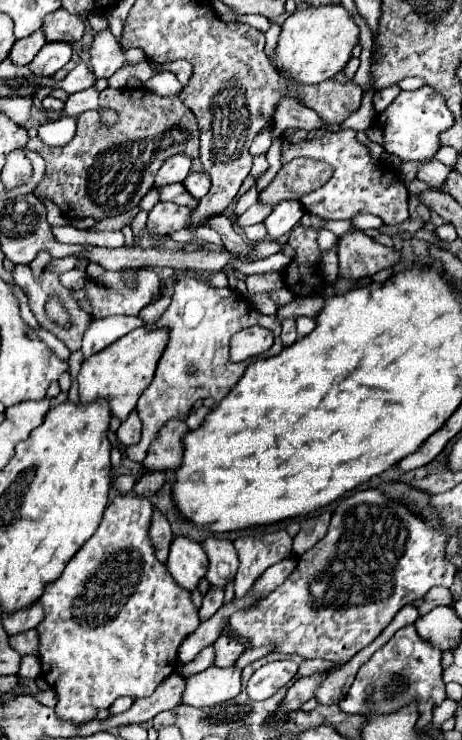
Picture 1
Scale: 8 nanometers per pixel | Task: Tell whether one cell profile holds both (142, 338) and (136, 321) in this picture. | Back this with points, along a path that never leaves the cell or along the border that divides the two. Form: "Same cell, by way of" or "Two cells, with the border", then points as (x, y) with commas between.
Two cells, with the border (86, 358), (90, 358), (90, 356), (101, 352), (104, 348), (110, 347), (110, 344), (122, 339), (128, 332), (133, 332), (145, 325)

